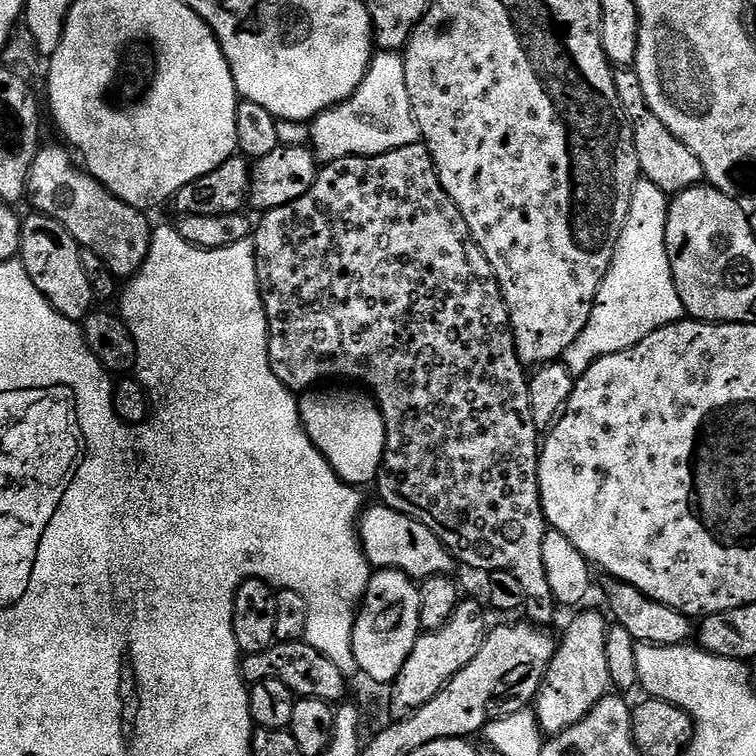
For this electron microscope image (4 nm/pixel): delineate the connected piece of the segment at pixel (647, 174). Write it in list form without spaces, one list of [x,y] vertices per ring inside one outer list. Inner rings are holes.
[[[620,70],[614,75],[614,86],[618,90],[618,98],[624,107],[624,115],[630,121],[632,141],[636,157],[640,163],[640,175],[643,179],[654,182],[658,190],[669,194],[685,192],[691,188],[699,188],[705,183],[706,177],[702,170],[702,162],[694,158],[694,154],[650,110],[646,102],[646,94],[642,94],[640,80],[635,71]]]

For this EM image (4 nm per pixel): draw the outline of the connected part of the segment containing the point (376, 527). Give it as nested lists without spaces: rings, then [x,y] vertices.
[[[383,502],[363,509],[358,521],[358,535],[373,569],[397,568],[417,582],[426,581],[431,576],[446,576],[453,571],[452,553],[430,529],[422,526],[422,522],[388,508]]]

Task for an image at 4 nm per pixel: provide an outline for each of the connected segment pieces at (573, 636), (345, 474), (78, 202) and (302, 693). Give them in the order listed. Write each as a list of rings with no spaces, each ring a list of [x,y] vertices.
[[[601,612],[578,613],[569,622],[564,637],[559,637],[556,653],[548,664],[534,701],[536,721],[545,737],[556,736],[574,726],[574,722],[582,722],[582,718],[586,718],[586,714],[598,706],[601,698],[609,695],[612,679],[606,663],[606,634],[610,624],[605,613]]]
[[[309,390],[299,397],[300,422],[304,425],[304,433],[340,475],[340,479],[353,486],[371,485],[380,474],[386,446],[384,415],[380,412],[380,405],[363,391],[320,391],[324,390]]]
[[[45,143],[30,166],[26,200],[36,207],[33,209],[39,215],[54,218],[66,226],[66,230],[70,230],[72,237],[80,243],[81,249],[98,254],[113,276],[135,276],[150,250],[153,225],[148,225],[144,217],[147,215],[141,209],[118,199],[93,176],[89,176],[87,171],[77,168],[72,166],[64,149],[56,144]]]
[[[277,642],[265,652],[249,652],[240,661],[240,673],[244,683],[249,686],[269,678],[281,680],[297,698],[321,700],[336,706],[347,697],[344,695],[348,692],[349,681],[342,674],[342,670],[338,670],[338,666],[330,662],[330,658],[318,654],[315,643],[312,642]]]

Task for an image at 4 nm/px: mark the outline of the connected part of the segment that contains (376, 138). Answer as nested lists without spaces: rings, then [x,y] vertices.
[[[377,51],[372,57],[371,64],[368,65],[367,74],[362,78],[362,82],[354,90],[351,98],[325,110],[322,115],[311,121],[310,128],[312,128],[310,147],[321,165],[347,156],[381,156],[393,152],[395,148],[405,148],[417,143],[418,129],[412,113],[410,94],[406,90],[403,55],[400,52]]]

